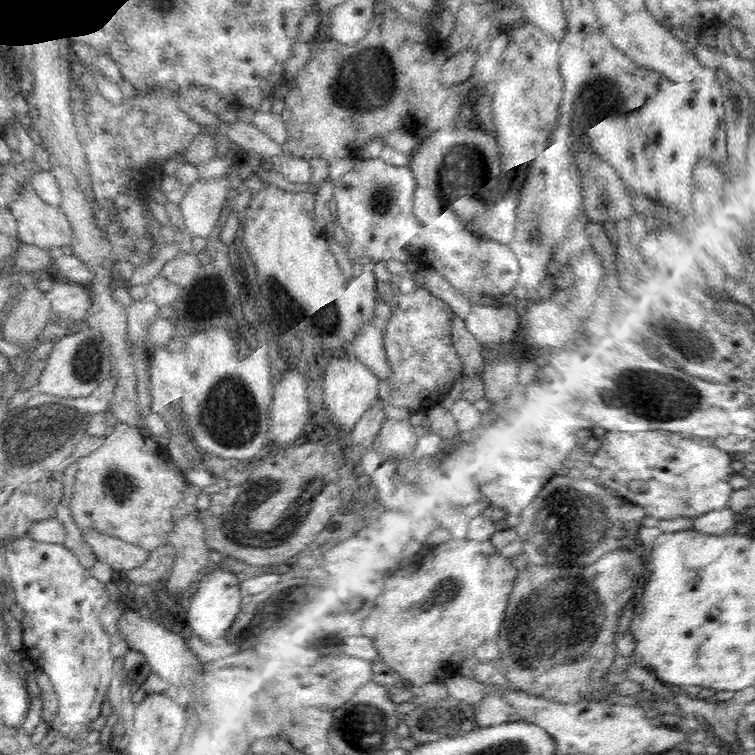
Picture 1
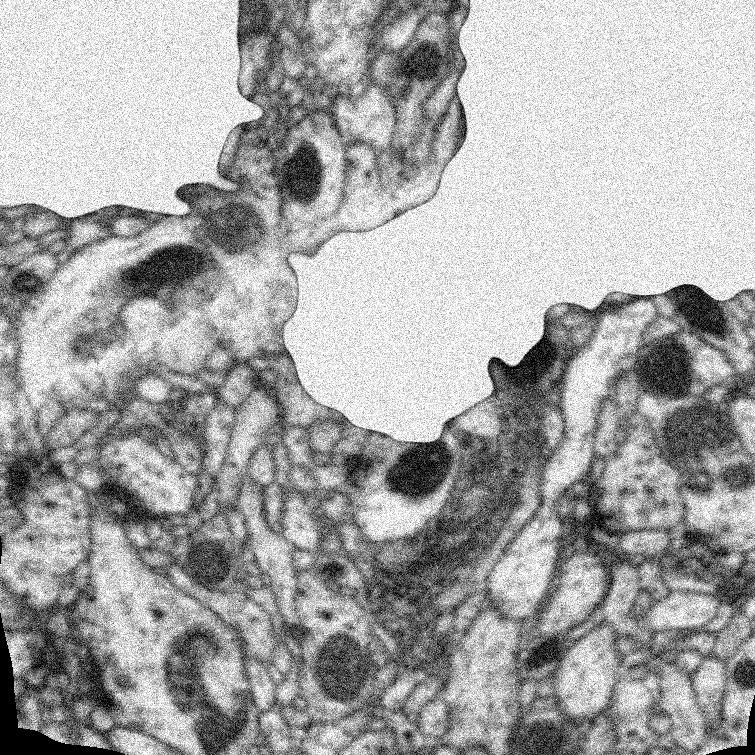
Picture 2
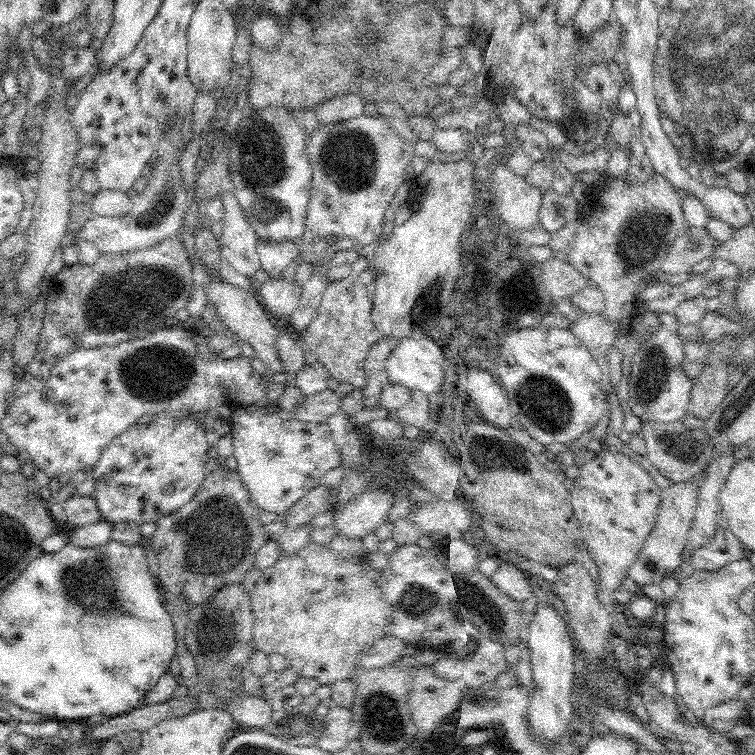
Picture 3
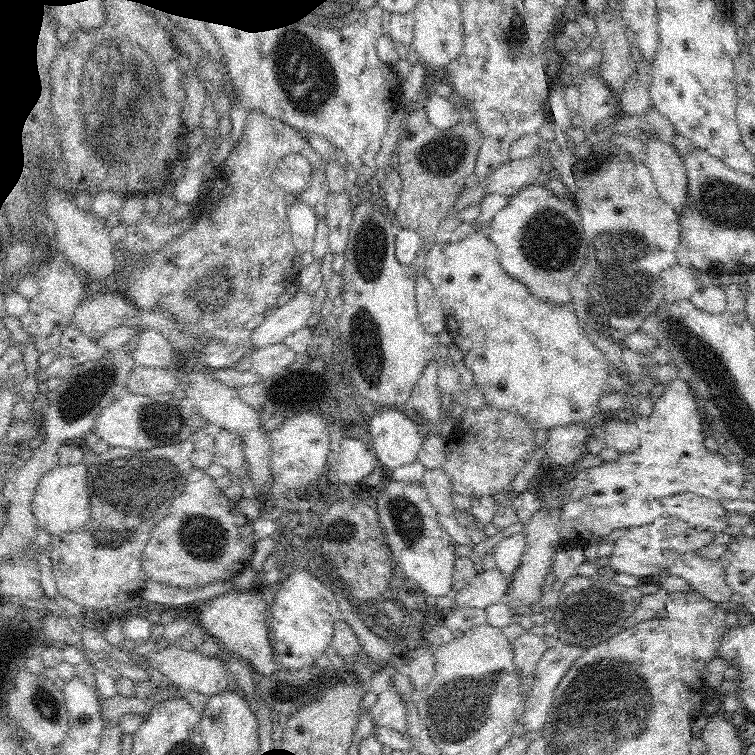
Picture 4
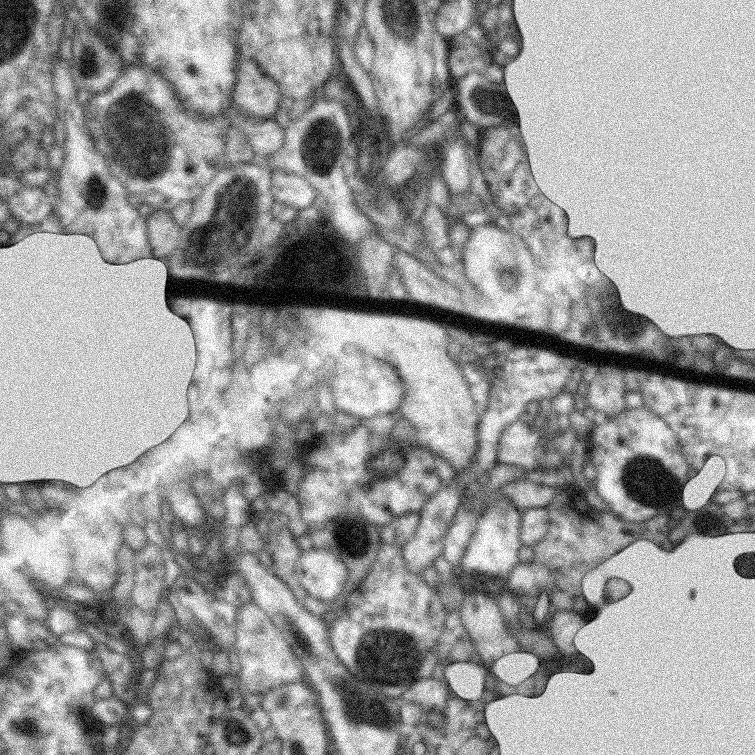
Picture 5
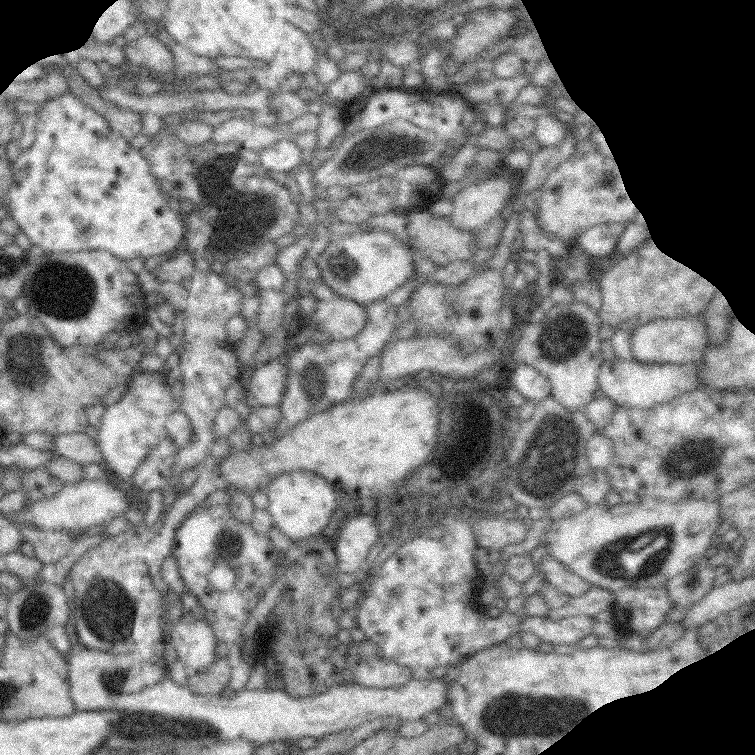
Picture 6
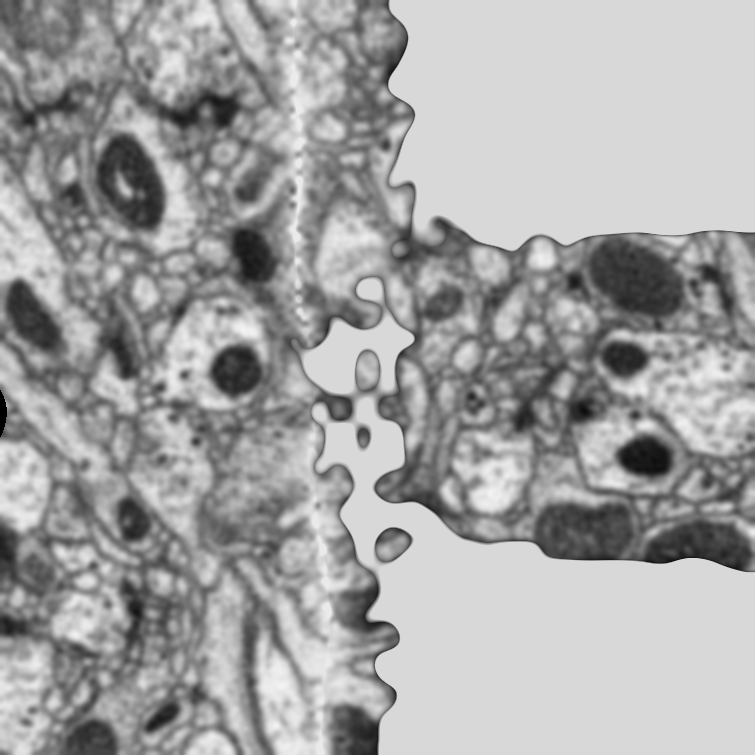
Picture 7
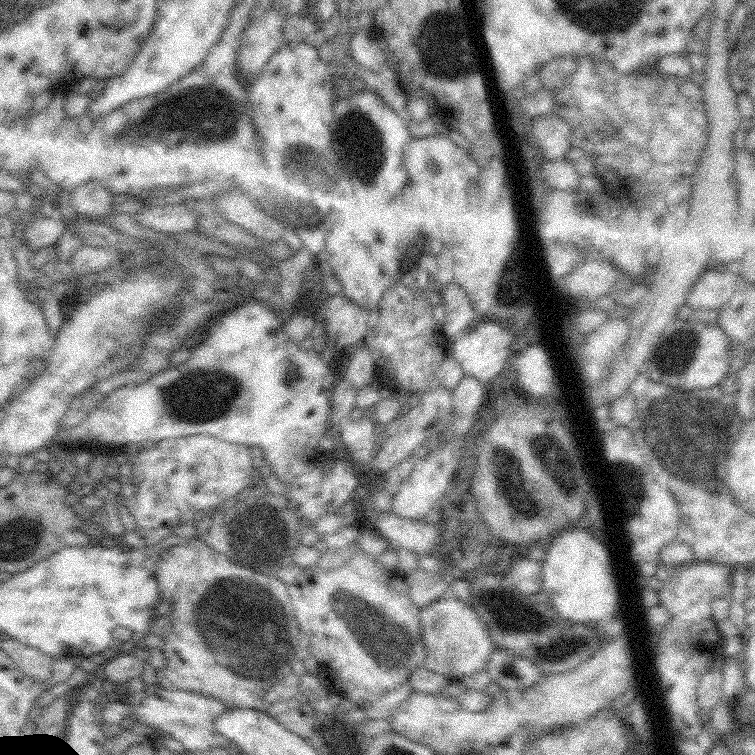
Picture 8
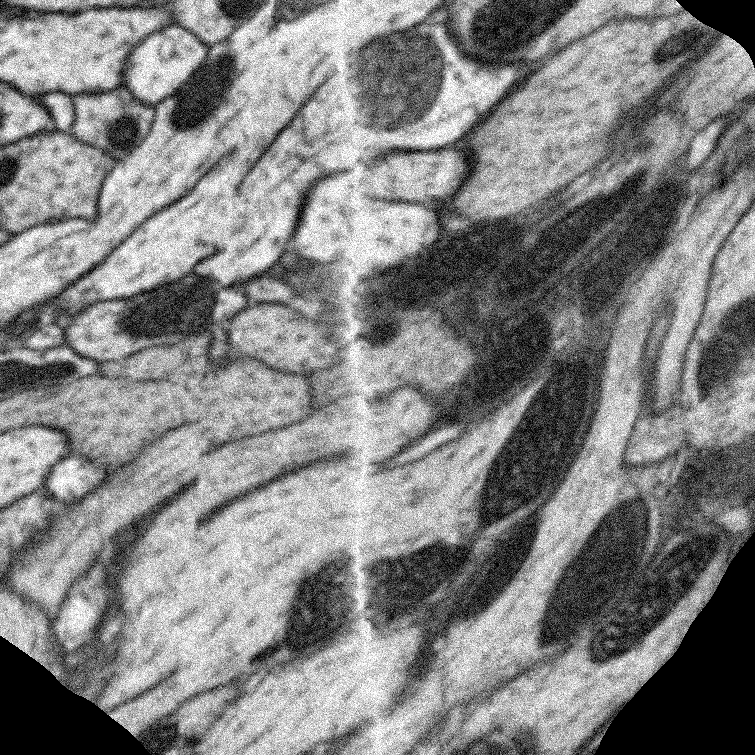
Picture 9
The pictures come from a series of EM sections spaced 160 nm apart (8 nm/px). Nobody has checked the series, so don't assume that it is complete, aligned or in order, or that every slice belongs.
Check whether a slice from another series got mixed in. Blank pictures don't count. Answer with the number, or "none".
9

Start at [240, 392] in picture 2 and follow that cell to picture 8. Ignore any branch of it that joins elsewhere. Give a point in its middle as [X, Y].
[350, 327]

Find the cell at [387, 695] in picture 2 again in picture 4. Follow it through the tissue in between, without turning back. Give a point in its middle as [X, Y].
[390, 711]

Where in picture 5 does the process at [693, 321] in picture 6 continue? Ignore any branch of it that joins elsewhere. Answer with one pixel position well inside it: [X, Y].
[255, 91]

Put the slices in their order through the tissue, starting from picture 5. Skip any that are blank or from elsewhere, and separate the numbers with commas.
5, 6, 7, 3, 1, 8, 4, 2

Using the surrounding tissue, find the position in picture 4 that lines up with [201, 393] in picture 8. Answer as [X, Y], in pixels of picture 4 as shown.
[680, 464]

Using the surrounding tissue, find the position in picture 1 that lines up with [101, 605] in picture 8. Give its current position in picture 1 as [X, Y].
[717, 625]

